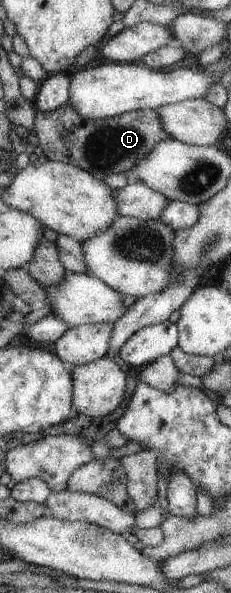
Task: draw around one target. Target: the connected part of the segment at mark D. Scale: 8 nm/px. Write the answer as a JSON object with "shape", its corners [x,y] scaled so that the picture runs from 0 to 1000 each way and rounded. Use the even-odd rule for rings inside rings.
{"shape":[[[294,172],[238,189],[156,189],[147,206],[152,239],[186,248],[212,270],[338,278],[403,297],[455,302],[472,293],[550,290],[602,270],[632,268],[688,241],[740,234],[706,219],[688,191],[662,185],[589,185],[524,196],[377,202]]]}

